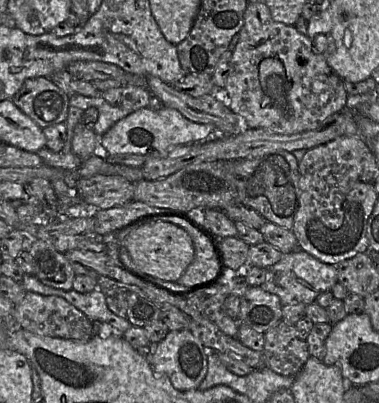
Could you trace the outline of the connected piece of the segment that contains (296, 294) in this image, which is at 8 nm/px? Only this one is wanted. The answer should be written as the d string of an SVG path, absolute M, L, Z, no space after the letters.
M303 250L284 253L281 259L268 269L262 288L279 297L282 306L293 303L310 304L319 294L329 291L338 282L335 265L323 263Z

